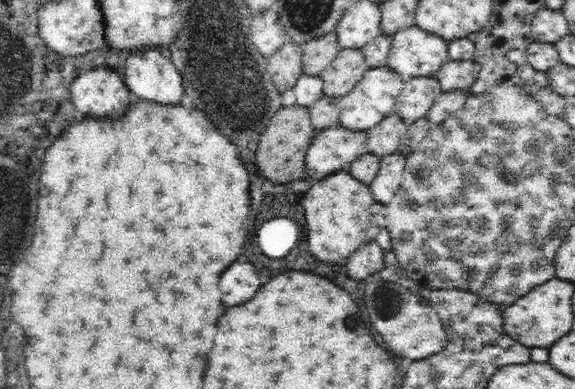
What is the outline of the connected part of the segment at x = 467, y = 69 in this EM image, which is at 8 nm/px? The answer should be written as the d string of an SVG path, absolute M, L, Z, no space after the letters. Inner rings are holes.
M474 59L450 60L437 70L435 76L441 83L441 90L449 92L452 90L469 89L477 80L480 66Z

